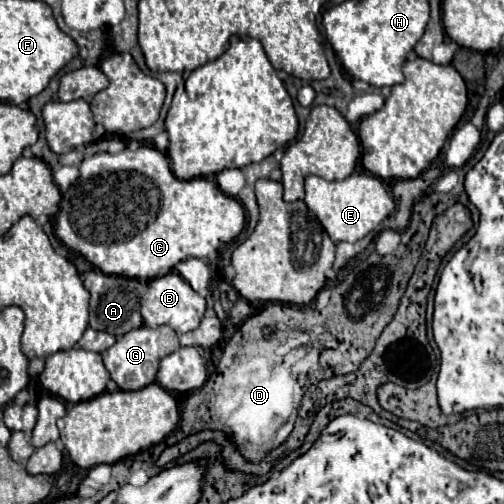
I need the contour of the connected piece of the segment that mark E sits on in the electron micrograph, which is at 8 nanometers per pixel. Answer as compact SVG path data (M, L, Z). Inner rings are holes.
M353 172L340 182L328 182L320 176L308 176L304 202L316 214L334 242L360 240L394 212L394 199L383 181L376 176L358 172Z

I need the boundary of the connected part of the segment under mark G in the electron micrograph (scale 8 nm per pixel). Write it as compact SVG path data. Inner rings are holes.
M140 326L138 330L124 334L120 340L116 340L114 346L110 346L106 352L102 352L102 360L120 390L140 390L148 384L156 382L156 374L160 370L160 358L176 352L178 348L180 348L178 336L172 328Z

